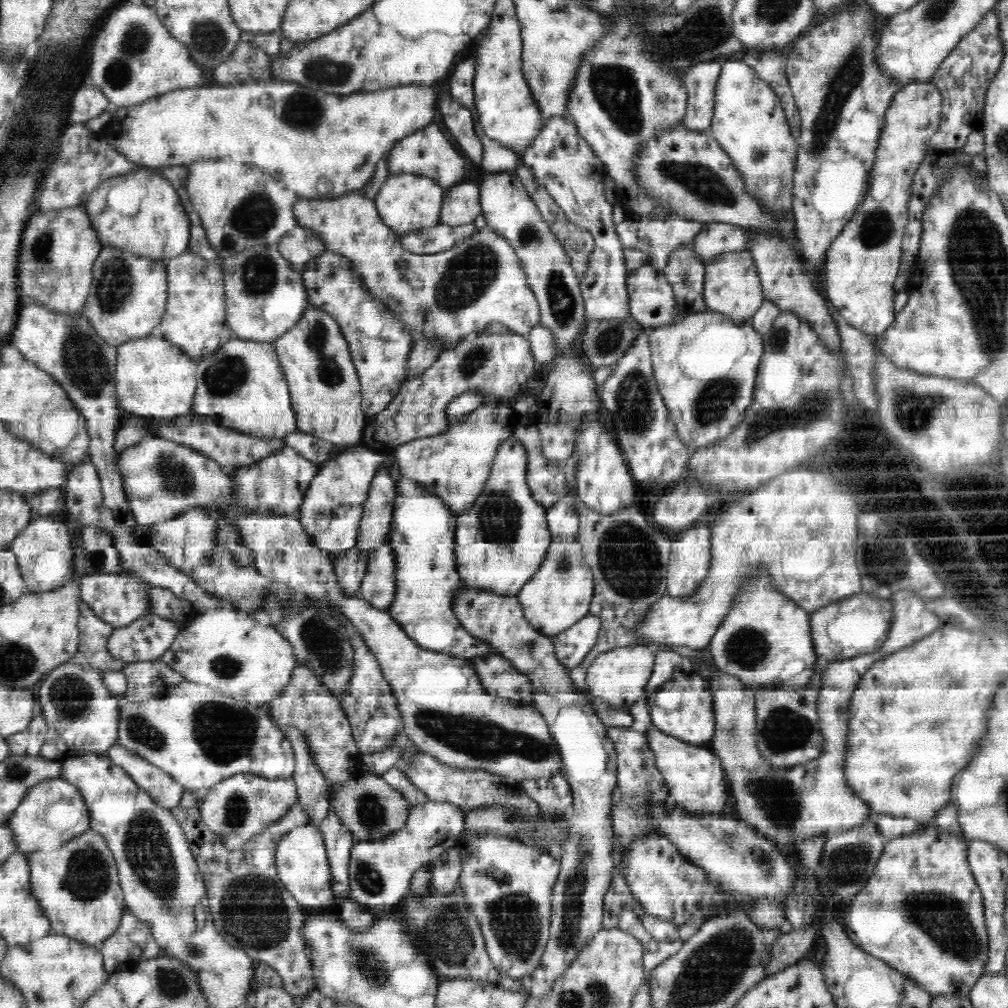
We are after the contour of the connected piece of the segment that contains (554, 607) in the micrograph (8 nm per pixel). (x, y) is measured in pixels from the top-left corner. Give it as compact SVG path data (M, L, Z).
M562 540L551 542L540 568L516 596L528 624L542 635L550 637L570 628L589 614L594 592L594 575L586 563L582 545L577 540Z

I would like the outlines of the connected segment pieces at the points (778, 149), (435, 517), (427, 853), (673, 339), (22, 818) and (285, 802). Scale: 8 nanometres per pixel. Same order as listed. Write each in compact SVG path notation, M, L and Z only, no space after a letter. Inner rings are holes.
M740 57L723 61L708 132L731 156L733 164L740 164L740 168L748 172L748 184L756 185L756 192L760 192L768 204L780 204L780 208L792 204L796 139L790 133L780 97Z
M405 476L396 481L396 489L396 518L392 520L391 535L388 536L388 545L394 549L396 556L396 597L387 609L388 613L400 623L408 637L412 637L417 645L425 649L470 659L495 654L496 649L491 644L471 636L455 615L455 595L456 592L463 591L465 584L460 579L460 572L454 561L455 534L448 534L450 511L440 498L430 495L420 484Z
M426 801L423 805L411 807L406 826L400 831L392 832L392 836L380 841L356 841L351 851L349 860L349 892L348 897L368 911L384 910L400 904L400 898L404 898L405 892L410 888L414 874L424 866L431 864L438 856L442 856L446 850L457 847L464 831L465 812L456 804L448 801Z
M708 310L684 316L684 319L677 320L674 324L648 330L647 335L649 336L649 347L656 383L658 383L664 403L666 403L666 406L669 408L669 414L675 423L677 434L689 448L690 453L693 453L697 448L707 447L710 444L718 442L718 440L726 439L729 435L732 435L735 429L745 420L744 412L748 411L748 408L755 400L755 383L759 374L760 361L764 355L763 335L756 331L753 323L735 322L730 319L730 317L724 315L724 313Z
M56 777L33 786L7 824L16 834L17 852L28 855L32 852L53 854L62 848L66 841L73 840L81 832L90 829L90 822L90 811L79 788L62 777Z
M234 773L213 784L199 801L204 826L221 837L227 850L246 846L248 841L260 835L297 801L296 783L293 777L265 777L256 773Z

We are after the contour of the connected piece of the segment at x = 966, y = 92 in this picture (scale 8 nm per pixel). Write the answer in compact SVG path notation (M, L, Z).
M988 12L976 27L963 36L930 78L942 97L940 124L931 138L931 146L935 150L962 149L968 135L973 130L981 130L986 90L1004 58L1004 44L1003 40L1000 40L999 27L1000 17L994 12Z

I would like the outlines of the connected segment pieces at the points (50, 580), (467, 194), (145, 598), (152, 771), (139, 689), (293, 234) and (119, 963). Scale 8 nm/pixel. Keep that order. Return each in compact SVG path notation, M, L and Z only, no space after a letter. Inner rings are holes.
M42 515L42 518L36 518L34 522L29 522L11 542L10 548L18 561L18 568L22 573L24 582L28 585L29 592L52 591L56 587L63 585L72 577L74 564L74 550L72 549L72 535L68 526L62 520L48 518L48 515Z
M461 181L446 190L441 202L440 223L460 226L474 222L478 214L481 214L479 185Z
M125 570L124 573L92 573L82 577L80 582L81 600L86 601L96 616L114 629L152 615L150 588L153 586L148 585L144 577Z
M114 744L106 754L112 762L120 765L140 787L150 793L152 800L164 808L173 809L179 804L184 787L168 775L158 765L150 763L138 753L128 750L124 745Z
M160 659L153 661L127 663L122 672L128 677L128 688L123 699L140 702L162 696L169 689L184 680L182 674L172 670Z
M296 226L294 230L284 235L276 244L282 255L297 273L306 270L307 264L326 251L324 240L314 229Z
M125 910L119 928L99 947L108 974L131 969L138 961L162 957L164 949L156 943L143 920Z

